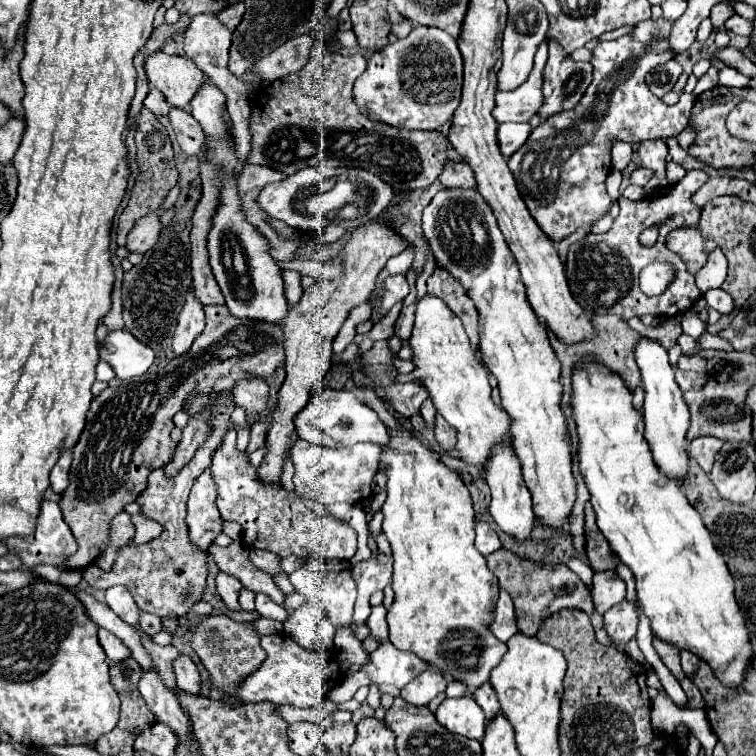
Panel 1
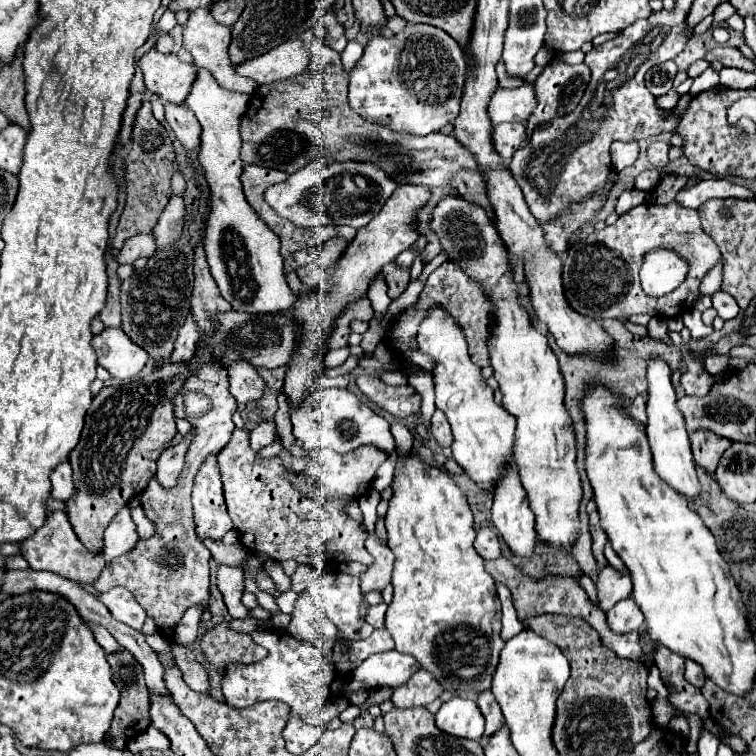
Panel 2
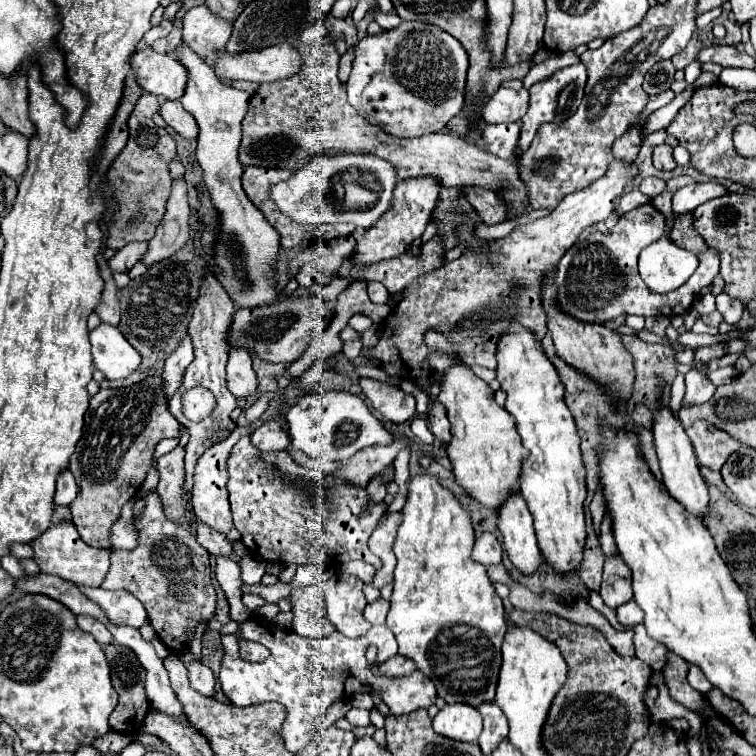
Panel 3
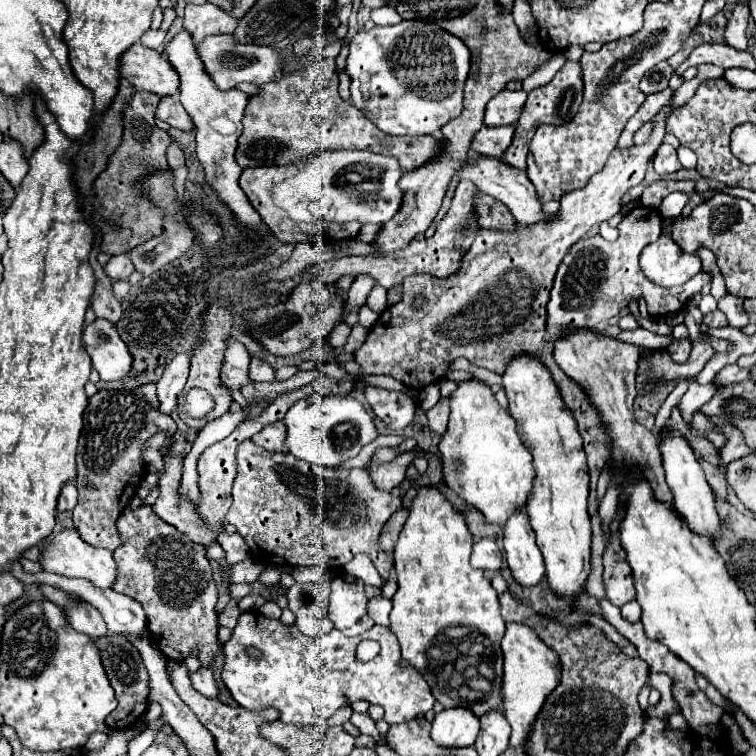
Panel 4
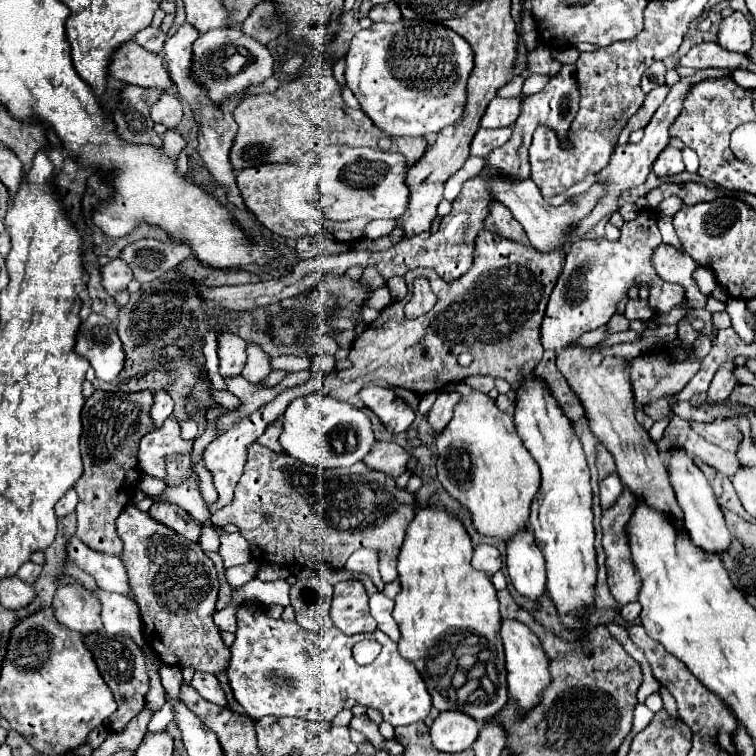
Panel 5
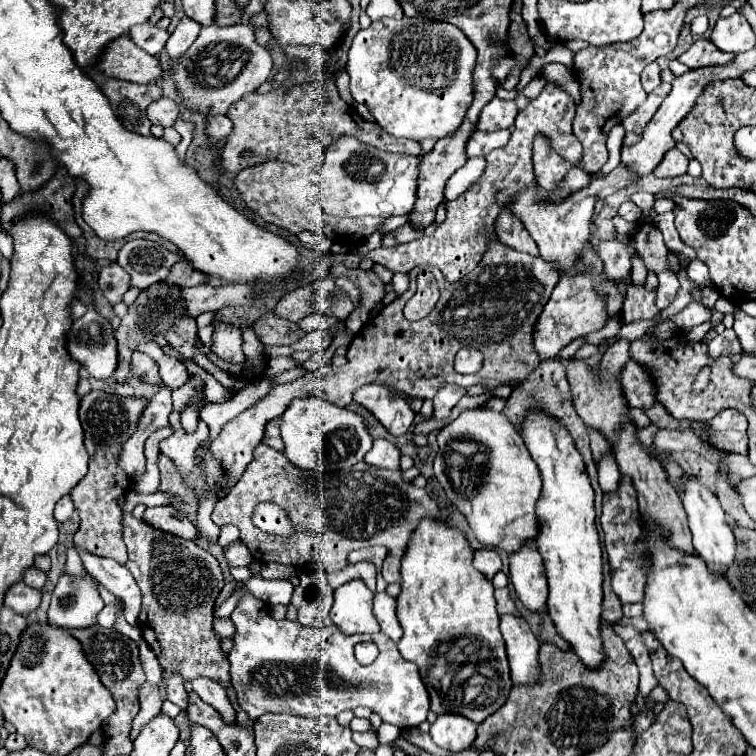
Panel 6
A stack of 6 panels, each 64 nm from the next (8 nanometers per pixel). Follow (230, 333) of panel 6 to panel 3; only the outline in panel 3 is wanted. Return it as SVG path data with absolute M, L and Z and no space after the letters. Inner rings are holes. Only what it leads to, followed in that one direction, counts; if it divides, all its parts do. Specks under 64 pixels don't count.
M236 348L230 350L226 380L228 380L228 390L236 398L250 398L256 394L258 378L252 368L252 356L246 350L236 350Z

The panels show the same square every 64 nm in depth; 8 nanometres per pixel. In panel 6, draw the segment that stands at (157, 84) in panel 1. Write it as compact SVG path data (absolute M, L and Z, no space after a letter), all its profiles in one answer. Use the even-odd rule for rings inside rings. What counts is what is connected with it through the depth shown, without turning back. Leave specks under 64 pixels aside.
M128 36L114 40L104 50L96 70L108 78L118 78L134 84L162 84L164 76L160 60L138 48Z

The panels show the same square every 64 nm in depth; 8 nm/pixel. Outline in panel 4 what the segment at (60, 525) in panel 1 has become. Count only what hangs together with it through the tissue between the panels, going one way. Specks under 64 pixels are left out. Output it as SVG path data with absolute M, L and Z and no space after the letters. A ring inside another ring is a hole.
M64 528L62 532L58 532L56 536L50 536L42 544L40 564L46 572L54 572L68 578L84 578L84 580L90 580L98 588L110 588L112 582L116 580L116 564L112 560L112 552L108 552L106 548L94 548L86 544L78 536L78 532L70 528Z

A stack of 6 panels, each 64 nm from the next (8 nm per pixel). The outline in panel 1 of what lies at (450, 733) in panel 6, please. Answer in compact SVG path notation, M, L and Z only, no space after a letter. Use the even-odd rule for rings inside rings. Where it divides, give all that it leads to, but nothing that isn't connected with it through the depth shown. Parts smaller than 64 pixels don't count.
M446 698L436 710L436 718L452 734L476 740L484 736L484 712L480 712L480 706L472 698Z

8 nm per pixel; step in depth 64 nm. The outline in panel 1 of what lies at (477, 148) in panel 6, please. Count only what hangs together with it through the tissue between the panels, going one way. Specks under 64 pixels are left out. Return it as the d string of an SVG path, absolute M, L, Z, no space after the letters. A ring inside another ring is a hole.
M500 124L498 144L506 158L510 158L530 136L530 124Z

